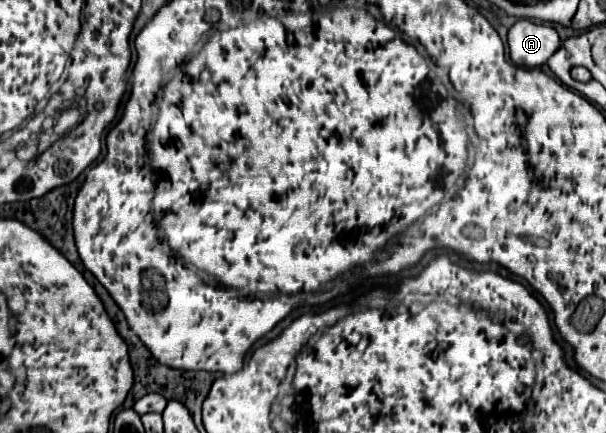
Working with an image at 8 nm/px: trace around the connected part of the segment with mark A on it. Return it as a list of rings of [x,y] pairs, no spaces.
[[[522,18],[508,30],[508,46],[512,62],[536,68],[560,48],[560,38],[552,26]]]

